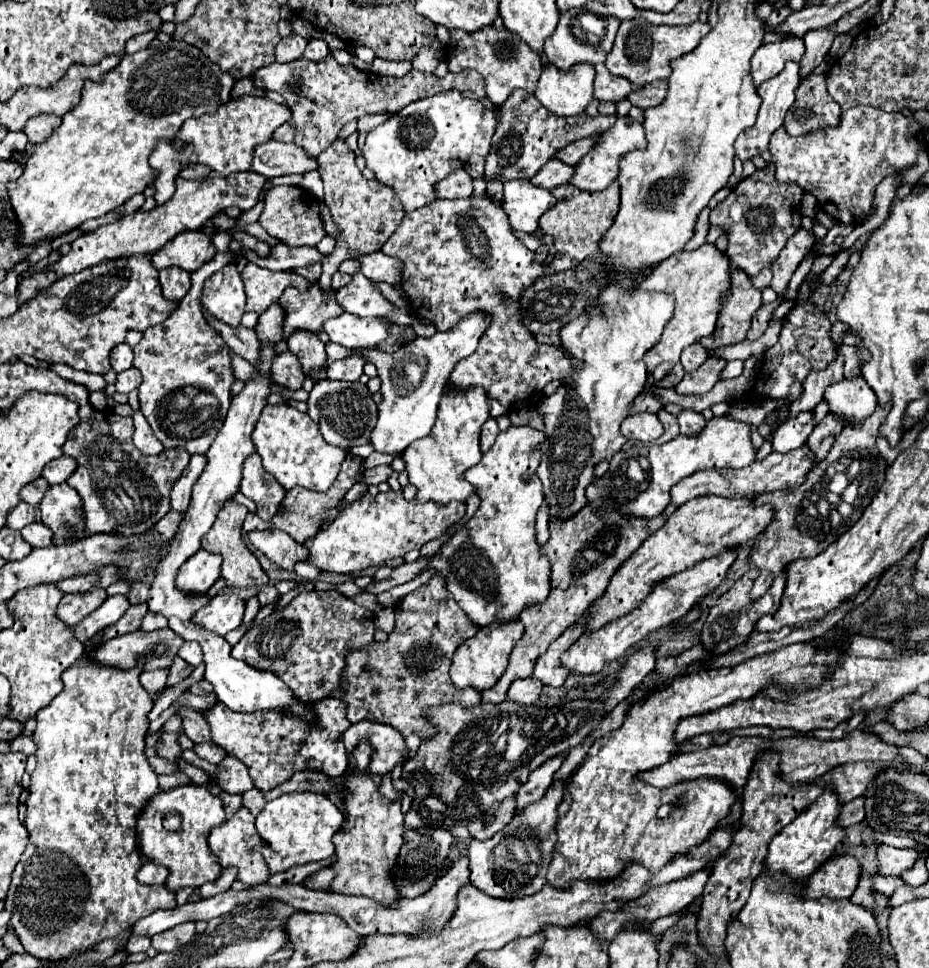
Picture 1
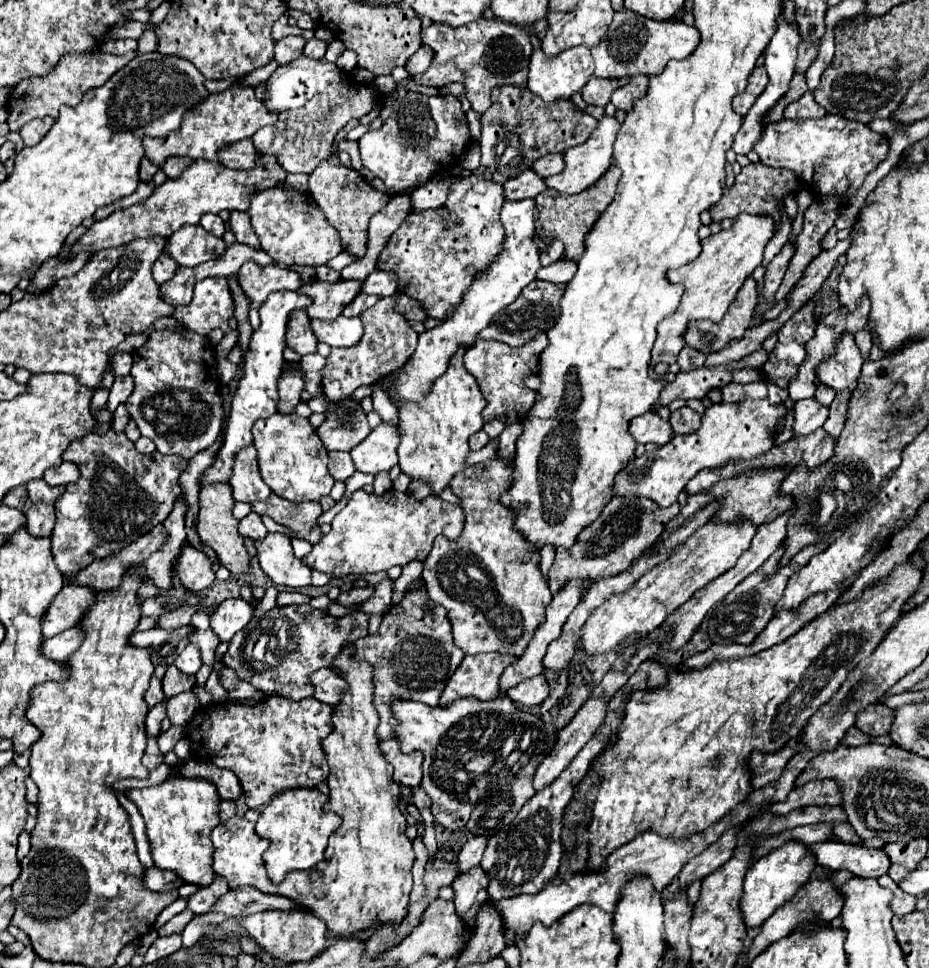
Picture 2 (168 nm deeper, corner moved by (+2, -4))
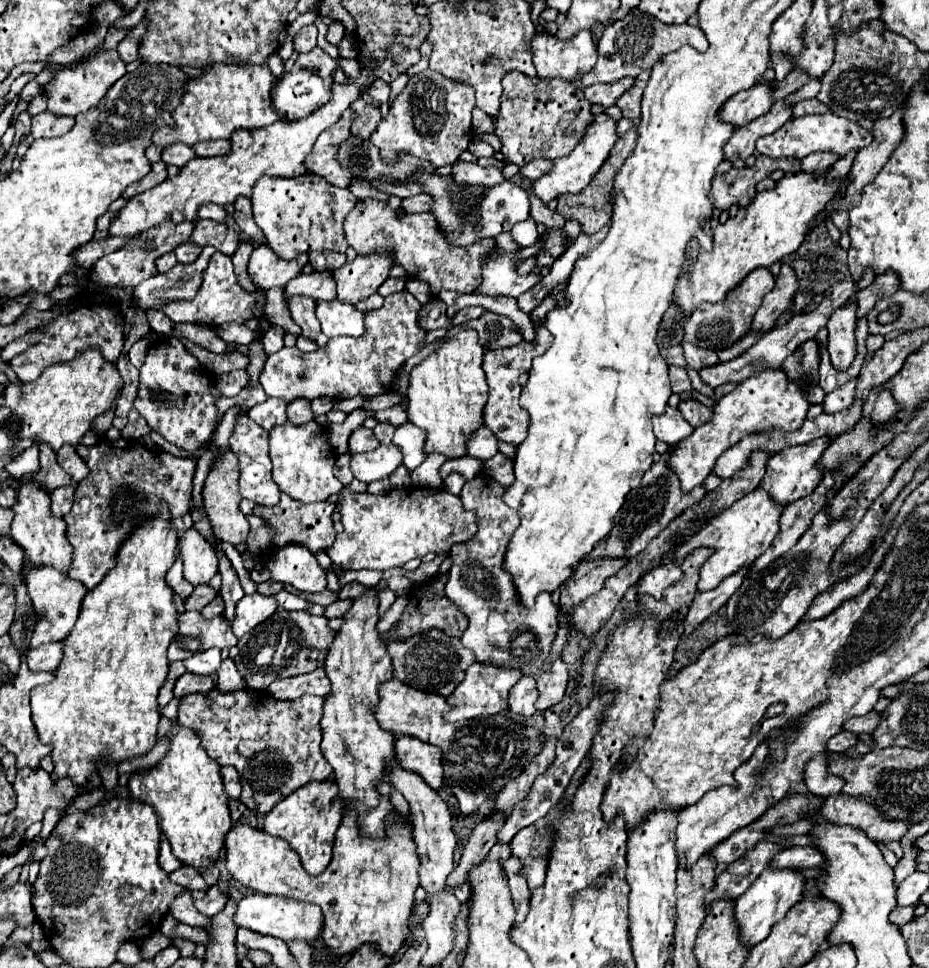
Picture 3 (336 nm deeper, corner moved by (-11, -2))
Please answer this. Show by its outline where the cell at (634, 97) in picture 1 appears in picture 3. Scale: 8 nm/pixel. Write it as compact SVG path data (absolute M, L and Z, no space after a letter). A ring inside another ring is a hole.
M651 70L641 72L635 78L635 84L629 90L625 90L623 96L617 100L617 106L621 108L621 114L625 118L631 118L631 120L637 120L639 118L639 114L641 114L641 96L643 96L645 84L649 80L649 74L651 74Z

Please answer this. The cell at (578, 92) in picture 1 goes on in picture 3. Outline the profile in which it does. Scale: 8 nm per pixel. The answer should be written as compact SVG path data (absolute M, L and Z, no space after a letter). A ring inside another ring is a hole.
M589 30L577 32L573 40L557 40L553 34L535 34L531 40L533 64L539 78L581 80L597 62L597 50Z

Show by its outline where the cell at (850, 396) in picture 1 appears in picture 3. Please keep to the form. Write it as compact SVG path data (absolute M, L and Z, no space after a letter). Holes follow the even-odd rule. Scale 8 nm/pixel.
M849 300L833 316L827 320L827 330L829 330L829 354L831 354L831 364L837 370L847 370L855 358L855 300Z

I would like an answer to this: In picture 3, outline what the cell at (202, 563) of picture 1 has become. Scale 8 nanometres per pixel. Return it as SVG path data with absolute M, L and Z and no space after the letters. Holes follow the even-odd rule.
M189 528L179 538L179 556L183 560L183 576L193 586L207 584L217 574L215 548L195 528Z

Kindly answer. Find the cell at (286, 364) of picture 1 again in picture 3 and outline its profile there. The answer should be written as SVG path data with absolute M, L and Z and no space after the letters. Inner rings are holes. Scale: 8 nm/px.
M295 400L293 404L287 406L287 420L293 424L307 424L309 420L313 420L313 412L311 412L311 404L309 400Z

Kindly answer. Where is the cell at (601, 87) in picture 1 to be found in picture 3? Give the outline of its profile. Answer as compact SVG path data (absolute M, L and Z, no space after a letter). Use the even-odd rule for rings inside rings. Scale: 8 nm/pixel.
M621 78L617 82L611 82L611 84L593 84L593 86L587 86L583 90L585 98L591 102L591 104L601 104L601 106L613 106L617 102L617 98L633 84L635 80L633 78Z

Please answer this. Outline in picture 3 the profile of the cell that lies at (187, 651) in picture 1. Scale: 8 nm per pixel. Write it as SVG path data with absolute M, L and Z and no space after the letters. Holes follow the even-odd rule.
M217 648L197 652L197 654L193 654L191 658L185 660L185 668L193 674L199 674L199 676L215 674L219 664L221 664L221 650L217 650Z

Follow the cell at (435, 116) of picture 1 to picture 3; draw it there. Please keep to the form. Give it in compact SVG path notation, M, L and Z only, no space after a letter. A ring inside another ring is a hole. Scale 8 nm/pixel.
M425 70L425 72L411 76L405 90L391 102L389 114L379 122L379 126L371 134L371 142L377 148L381 148L381 156L387 162L395 160L397 154L401 150L405 150L405 152L409 152L421 160L433 162L435 166L449 166L449 164L455 164L459 160L459 154L463 150L467 150L469 140L473 138L473 126L471 126L473 108L475 108L475 92L473 92L471 84L447 80L445 76L441 76L433 70Z

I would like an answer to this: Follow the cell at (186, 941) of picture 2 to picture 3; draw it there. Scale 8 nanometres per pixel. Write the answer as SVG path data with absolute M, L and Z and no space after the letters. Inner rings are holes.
M249 894L239 900L237 904L237 914L235 914L235 924L241 928L249 928L259 934L271 934L281 940L315 940L321 934L321 924L323 924L323 914L321 908L309 902L299 902L289 896L271 896L271 894Z

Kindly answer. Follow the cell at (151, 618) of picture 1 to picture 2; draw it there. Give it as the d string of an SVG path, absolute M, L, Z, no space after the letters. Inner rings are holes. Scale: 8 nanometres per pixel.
M184 606L180 610L174 610L174 612L168 612L156 626L158 628L164 628L164 630L170 630L170 628L180 628L184 624L190 624L190 616L192 616L192 606Z

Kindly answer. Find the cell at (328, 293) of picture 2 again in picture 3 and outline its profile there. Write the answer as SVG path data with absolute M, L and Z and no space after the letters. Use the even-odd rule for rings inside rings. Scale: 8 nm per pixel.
M375 252L369 256L359 254L353 262L345 262L341 268L333 270L337 298L353 304L369 298L389 278L391 266L393 256L385 256L385 252Z

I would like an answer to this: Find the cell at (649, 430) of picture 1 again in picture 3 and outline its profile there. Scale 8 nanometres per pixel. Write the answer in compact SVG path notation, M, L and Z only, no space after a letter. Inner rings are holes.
M667 406L665 414L653 418L653 432L657 440L663 440L665 444L677 444L693 432L693 426L681 416L677 408Z

